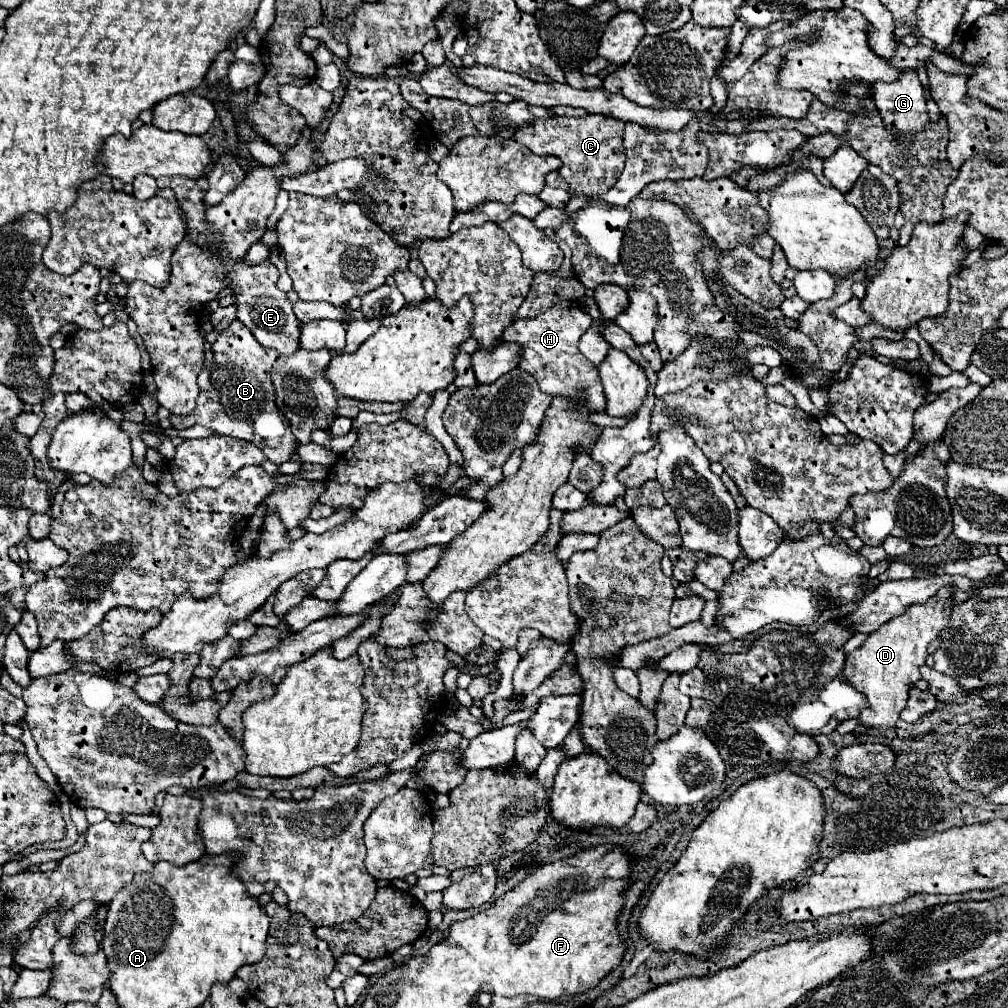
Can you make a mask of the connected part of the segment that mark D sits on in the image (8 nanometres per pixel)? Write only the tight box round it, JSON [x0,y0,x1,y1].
[843,588,953,730]

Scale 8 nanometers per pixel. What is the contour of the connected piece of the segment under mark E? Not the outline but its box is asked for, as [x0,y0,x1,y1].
[225,258,301,354]

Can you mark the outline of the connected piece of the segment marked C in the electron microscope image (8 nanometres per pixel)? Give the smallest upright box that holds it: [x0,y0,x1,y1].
[513,114,625,194]

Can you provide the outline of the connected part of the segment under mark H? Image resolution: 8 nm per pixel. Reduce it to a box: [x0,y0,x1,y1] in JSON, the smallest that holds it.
[503,300,605,412]

